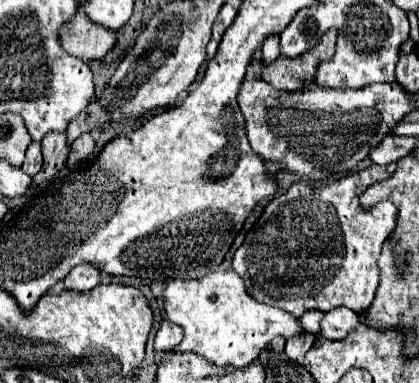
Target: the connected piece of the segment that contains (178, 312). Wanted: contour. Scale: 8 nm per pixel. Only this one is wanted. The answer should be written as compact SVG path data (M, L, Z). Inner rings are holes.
M214 271L202 279L174 279L166 285L162 299L166 317L184 329L184 339L174 351L198 353L218 367L246 367L276 335L294 337L302 333L296 317L250 297L236 271Z

